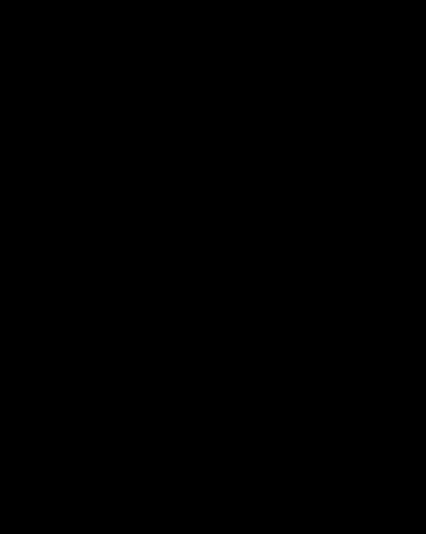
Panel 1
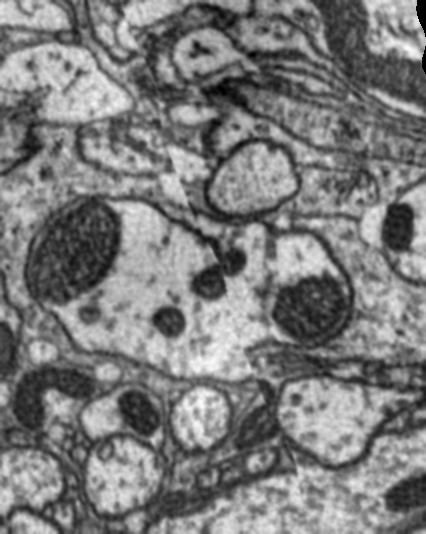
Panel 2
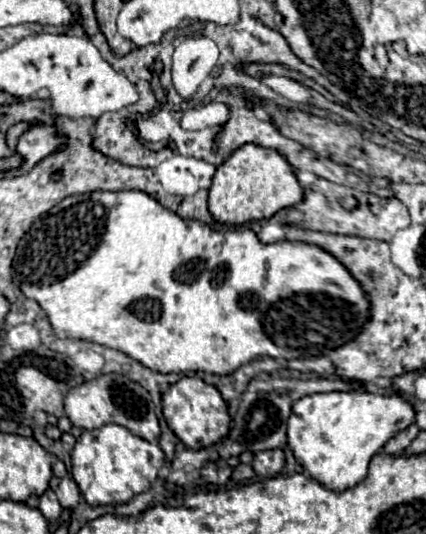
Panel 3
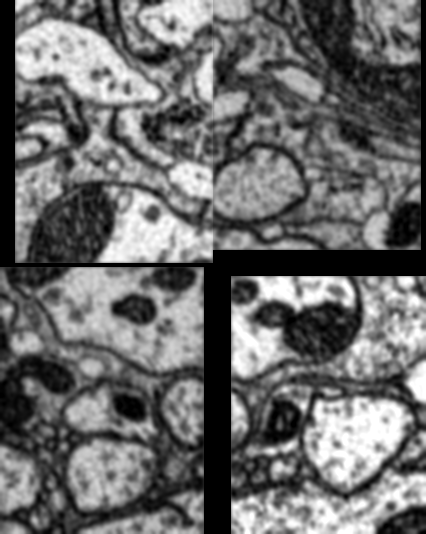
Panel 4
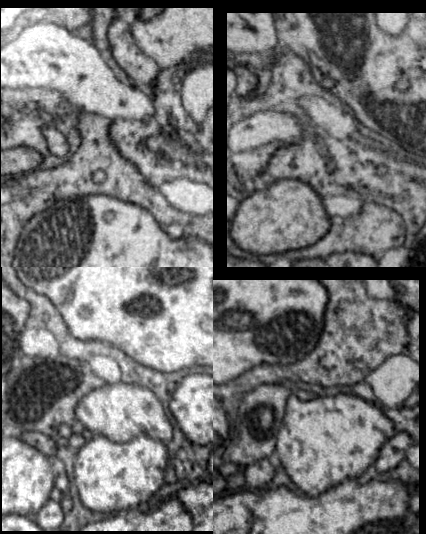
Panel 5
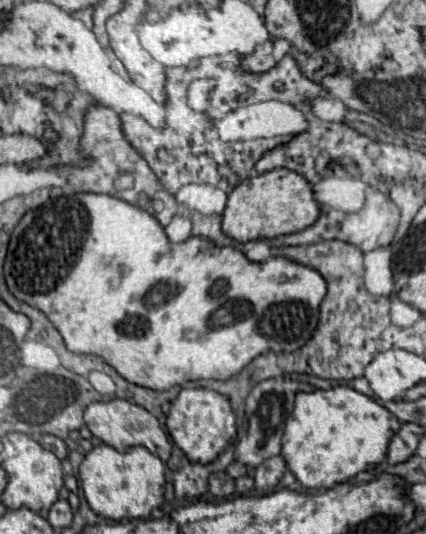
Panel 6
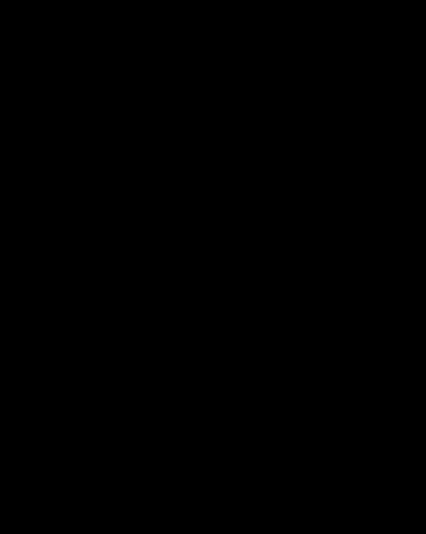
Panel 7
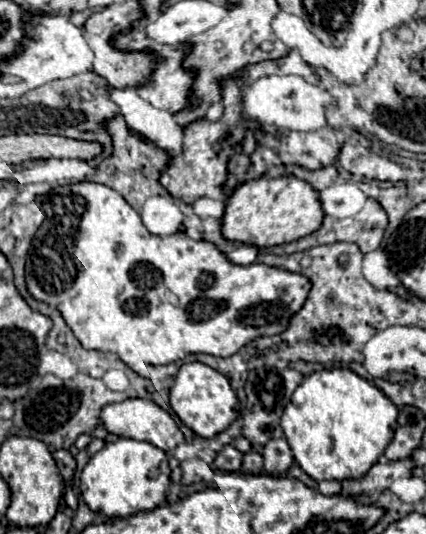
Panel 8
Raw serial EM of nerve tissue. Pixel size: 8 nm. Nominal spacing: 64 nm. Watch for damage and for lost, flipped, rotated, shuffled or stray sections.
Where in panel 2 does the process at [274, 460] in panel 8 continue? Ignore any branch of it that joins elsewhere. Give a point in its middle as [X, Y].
[258, 463]

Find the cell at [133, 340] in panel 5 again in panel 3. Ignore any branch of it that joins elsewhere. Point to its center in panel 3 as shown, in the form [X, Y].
[119, 274]

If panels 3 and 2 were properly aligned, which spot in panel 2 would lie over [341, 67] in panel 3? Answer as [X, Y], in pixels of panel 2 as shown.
[344, 54]

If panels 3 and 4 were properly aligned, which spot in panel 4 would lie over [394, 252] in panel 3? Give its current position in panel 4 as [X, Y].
[367, 228]

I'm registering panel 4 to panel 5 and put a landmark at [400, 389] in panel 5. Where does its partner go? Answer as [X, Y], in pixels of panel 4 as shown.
[425, 385]

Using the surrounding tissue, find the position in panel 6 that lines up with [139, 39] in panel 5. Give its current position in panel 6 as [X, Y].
[135, 33]

